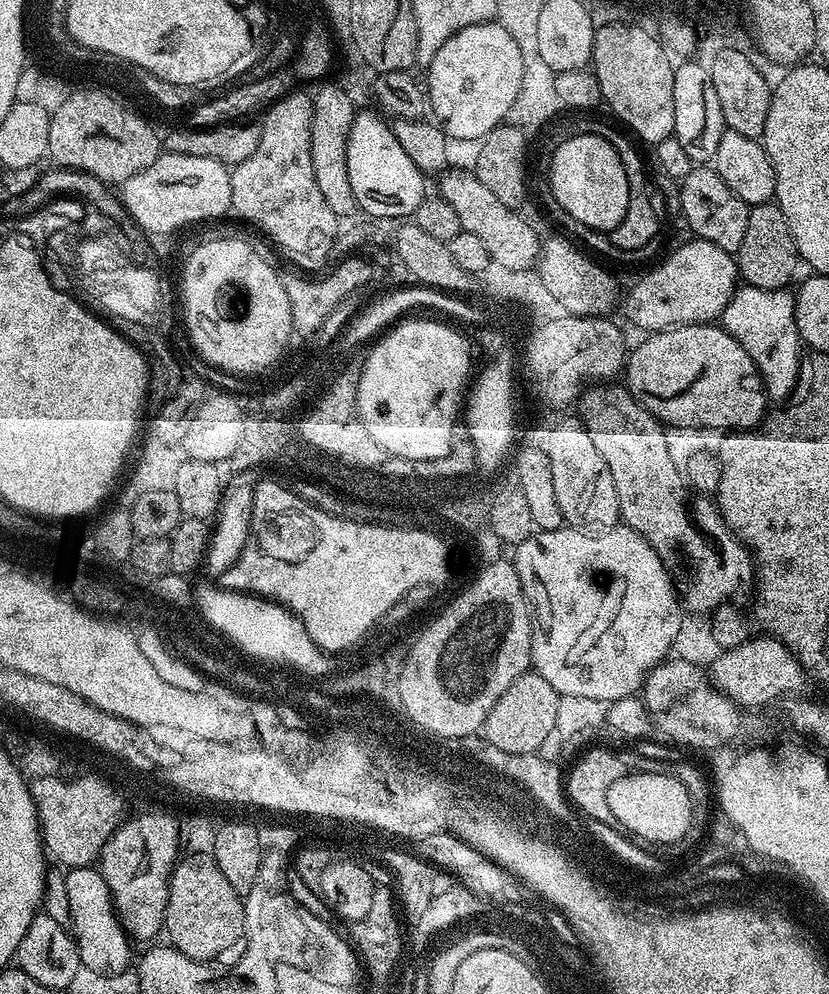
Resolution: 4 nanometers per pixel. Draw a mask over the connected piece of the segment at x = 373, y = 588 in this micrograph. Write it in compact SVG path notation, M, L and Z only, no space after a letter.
M273 480L264 482L264 488L253 494L248 541L241 556L218 576L218 584L221 589L251 594L283 605L307 626L310 638L322 646L324 652L334 654L344 649L345 642L359 634L362 626L367 626L370 618L376 617L378 610L384 609L386 602L394 599L394 594L404 592L411 584L422 582L424 578L441 576L442 569L450 563L449 554L449 546L440 547L438 538L422 534L393 534L369 522L344 519L308 508L308 504L300 504L296 496L280 492Z

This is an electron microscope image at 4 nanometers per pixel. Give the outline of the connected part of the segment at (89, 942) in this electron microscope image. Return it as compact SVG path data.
M95 867L70 868L65 875L66 893L70 904L70 931L80 952L80 963L85 969L100 976L120 976L132 960L130 937L112 903L112 895Z

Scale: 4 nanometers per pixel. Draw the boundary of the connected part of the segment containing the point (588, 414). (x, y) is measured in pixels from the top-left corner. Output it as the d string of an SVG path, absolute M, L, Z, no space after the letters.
M592 386L583 393L578 409L584 417L584 429L590 434L598 454L606 466L610 466L610 474L614 474L614 486L618 490L620 515L623 523L634 529L642 538L650 542L650 546L662 558L662 562L672 573L672 583L676 586L676 594L680 603L689 613L715 613L716 609L727 605L731 596L736 596L744 587L754 580L754 561L747 546L738 539L726 526L720 509L716 507L713 497L708 494L693 494L686 483L685 473L676 465L672 457L672 448L668 445L665 425L655 416L651 416L635 398L627 387Z

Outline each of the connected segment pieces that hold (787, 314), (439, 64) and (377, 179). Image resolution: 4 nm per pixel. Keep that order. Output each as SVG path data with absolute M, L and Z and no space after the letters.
M737 287L732 301L724 307L722 327L750 354L755 362L769 397L785 401L796 387L802 363L802 345L797 334L796 299L789 289L764 291L760 287Z
M497 22L466 26L450 38L450 42L442 45L442 50L434 54L434 58L426 65L428 84L426 80L426 104L433 112L440 128L445 135L456 140L473 140L479 142L490 130L509 119L508 111L515 109L516 99L523 80L522 51L518 43Z
M360 110L353 116L346 142L346 170L350 170L350 187L354 190L359 211L381 220L399 221L415 214L425 200L426 176L402 150L398 138L392 133L391 123L376 112Z

